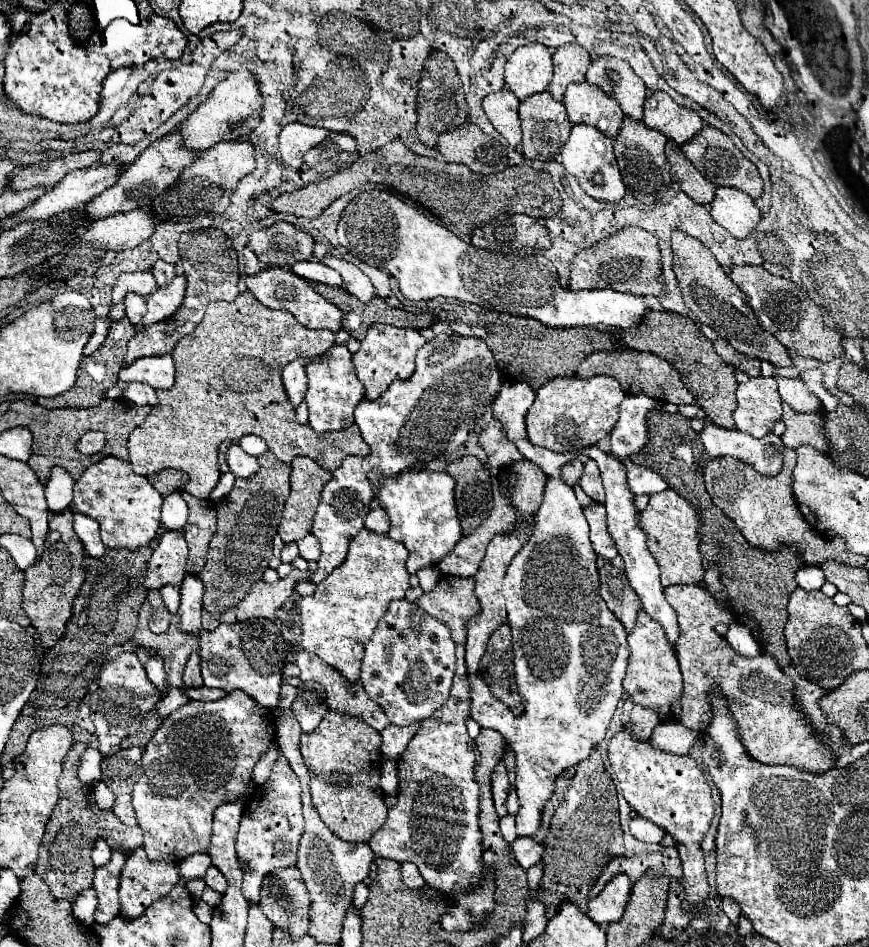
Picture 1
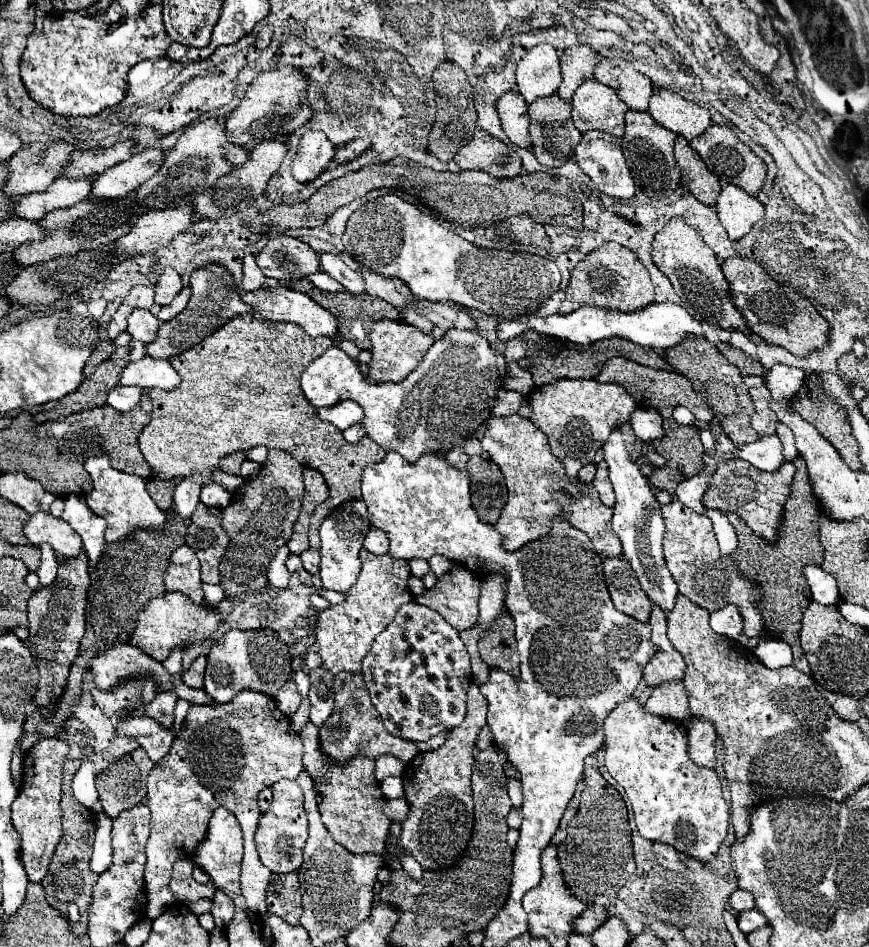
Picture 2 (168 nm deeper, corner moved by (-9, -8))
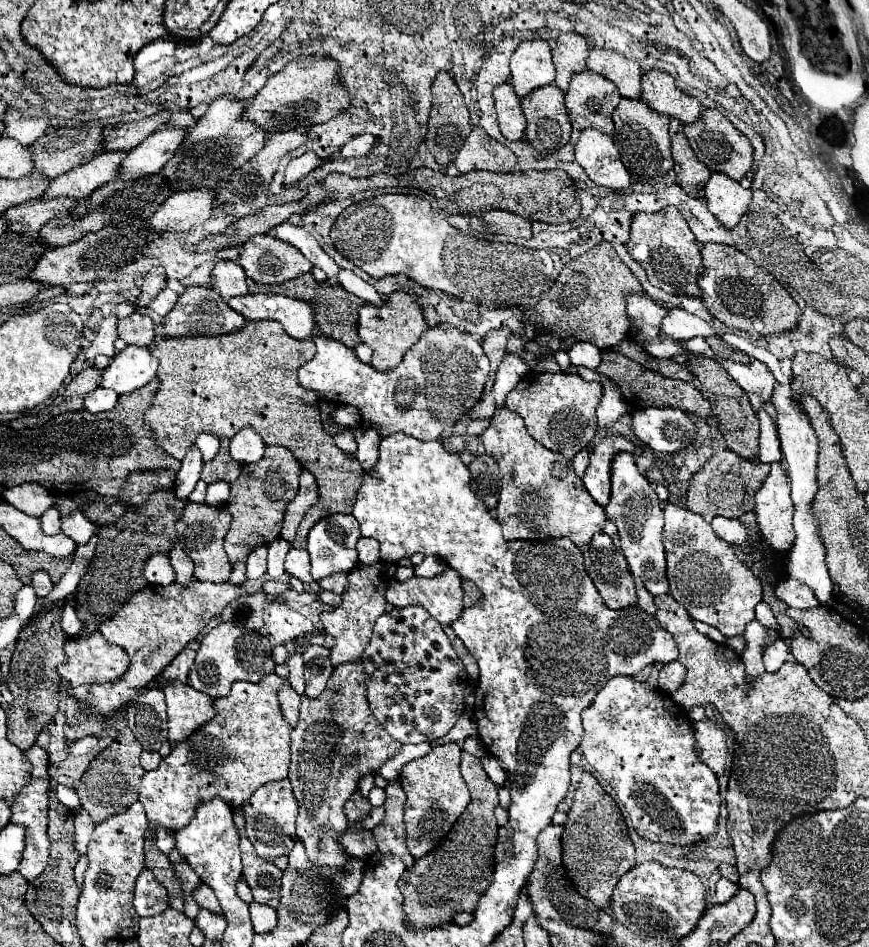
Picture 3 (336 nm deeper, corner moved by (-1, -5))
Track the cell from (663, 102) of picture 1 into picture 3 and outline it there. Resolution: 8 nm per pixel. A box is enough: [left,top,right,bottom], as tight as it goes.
[641,71,701,125]

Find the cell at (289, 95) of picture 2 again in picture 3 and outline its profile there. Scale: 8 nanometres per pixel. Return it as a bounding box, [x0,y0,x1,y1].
[241,55,349,131]

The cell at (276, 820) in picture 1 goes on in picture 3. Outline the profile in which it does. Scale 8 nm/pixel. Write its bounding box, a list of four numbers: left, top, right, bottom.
[243,779,299,869]

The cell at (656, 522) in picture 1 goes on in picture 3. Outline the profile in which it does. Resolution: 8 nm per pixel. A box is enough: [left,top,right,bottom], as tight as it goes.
[663,503,761,639]

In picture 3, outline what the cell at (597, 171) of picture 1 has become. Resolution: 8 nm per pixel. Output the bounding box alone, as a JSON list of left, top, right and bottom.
[575,129,631,191]

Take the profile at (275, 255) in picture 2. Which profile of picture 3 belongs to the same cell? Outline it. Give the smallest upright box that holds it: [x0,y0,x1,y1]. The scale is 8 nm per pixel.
[239,235,313,283]

